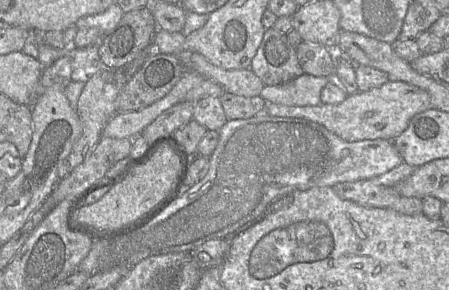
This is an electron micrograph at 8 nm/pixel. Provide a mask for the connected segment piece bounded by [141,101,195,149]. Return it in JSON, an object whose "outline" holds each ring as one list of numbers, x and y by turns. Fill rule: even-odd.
{"outline":[[188,101,178,103,164,111,144,128,141,135,148,142,147,149,164,138,175,138,173,133,193,119,194,105]]}

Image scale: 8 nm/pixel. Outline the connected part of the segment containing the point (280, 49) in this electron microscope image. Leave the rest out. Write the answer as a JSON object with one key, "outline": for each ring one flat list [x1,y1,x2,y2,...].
{"outline":[[266,29,262,42,252,59,250,69,262,80,264,86,276,86,304,74,287,34]]}

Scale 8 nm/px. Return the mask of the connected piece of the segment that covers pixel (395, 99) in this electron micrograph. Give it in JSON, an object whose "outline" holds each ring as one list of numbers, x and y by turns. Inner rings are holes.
{"outline":[[389,80,378,88,348,95,339,104,317,106,285,106,266,102,265,112,271,116,304,118,321,124,347,142,386,139,393,142,408,127,411,118,432,108,429,94,414,85]]}

